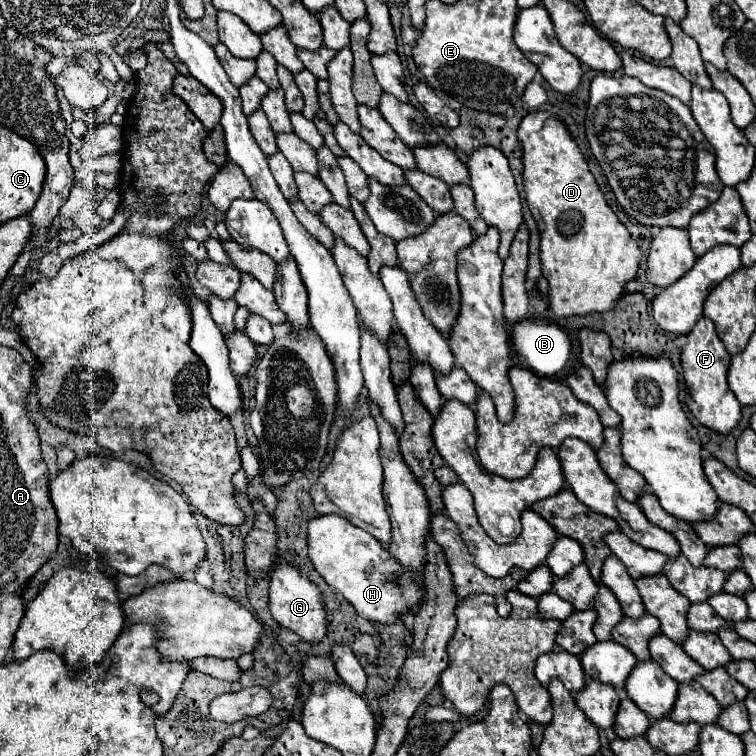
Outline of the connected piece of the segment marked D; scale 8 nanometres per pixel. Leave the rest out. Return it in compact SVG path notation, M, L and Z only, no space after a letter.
M533 111L521 121L517 137L525 161L525 199L541 231L541 271L549 281L553 313L571 317L613 309L625 285L637 275L641 261L637 241L607 205L561 119L549 111Z

